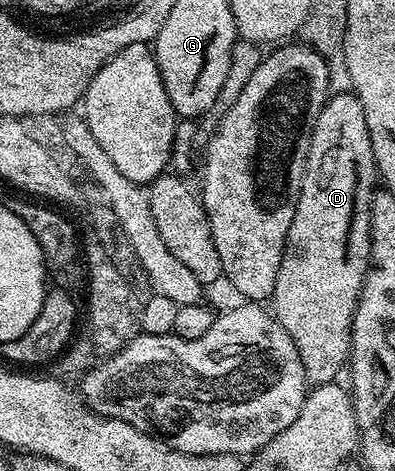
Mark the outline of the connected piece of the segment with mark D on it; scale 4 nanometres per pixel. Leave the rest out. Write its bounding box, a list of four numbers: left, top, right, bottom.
[272,92,379,386]

